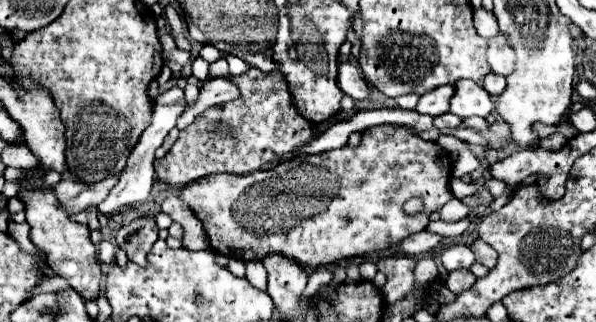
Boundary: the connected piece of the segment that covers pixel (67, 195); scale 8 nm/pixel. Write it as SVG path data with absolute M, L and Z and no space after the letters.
M65 177L55 185L53 191L59 197L59 203L71 215L77 215L91 205L99 205L111 191L111 185L115 185L115 177L107 177L107 179L103 179L99 183L91 183L91 185L83 185L79 181L73 181L71 177Z

